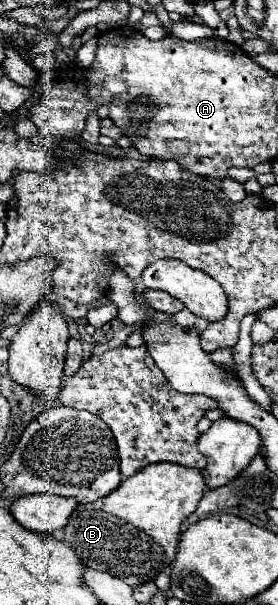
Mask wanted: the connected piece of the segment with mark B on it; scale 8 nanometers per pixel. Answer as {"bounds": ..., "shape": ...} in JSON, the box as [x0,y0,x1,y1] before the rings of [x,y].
{"bounds":[60,464,206,586],"shape":[[[150,464],[140,470],[136,476],[126,478],[112,494],[88,502],[78,504],[70,514],[66,528],[60,532],[60,540],[76,550],[78,558],[92,570],[108,572],[130,586],[138,586],[144,582],[152,582],[160,572],[164,572],[176,556],[176,546],[180,538],[180,528],[186,518],[196,510],[202,494],[206,492],[204,474],[200,470],[190,470],[178,464]]]}

